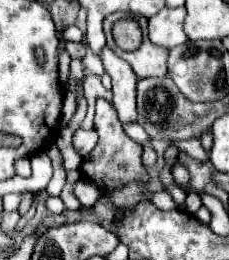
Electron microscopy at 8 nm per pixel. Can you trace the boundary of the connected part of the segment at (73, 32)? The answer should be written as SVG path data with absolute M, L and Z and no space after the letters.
M75 25L67 27L67 31L63 33L63 37L61 37L59 41L59 45L57 48L57 55L59 55L61 49L64 48L65 41L67 41L67 39L71 39L71 41L81 41L81 39L83 39L83 33L81 33L81 29L79 29L79 27L75 27Z

